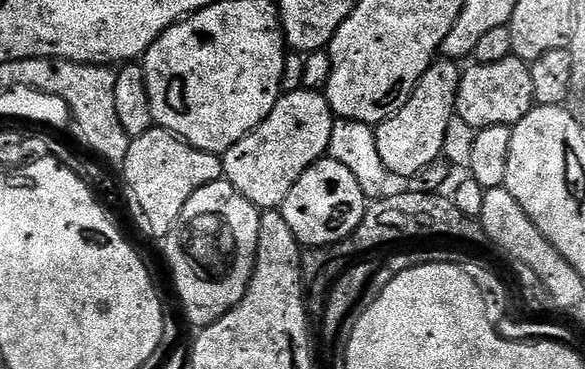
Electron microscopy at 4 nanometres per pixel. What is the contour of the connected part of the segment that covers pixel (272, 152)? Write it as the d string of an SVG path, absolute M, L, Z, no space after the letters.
M302 87L293 93L284 94L275 103L271 115L263 119L259 128L248 133L243 139L239 139L235 147L231 147L223 154L224 180L230 181L235 191L239 191L239 195L246 197L258 209L280 210L291 187L295 187L299 175L303 175L303 171L307 171L316 161L320 161L328 154L334 120L333 108L329 106L329 98L324 92Z

